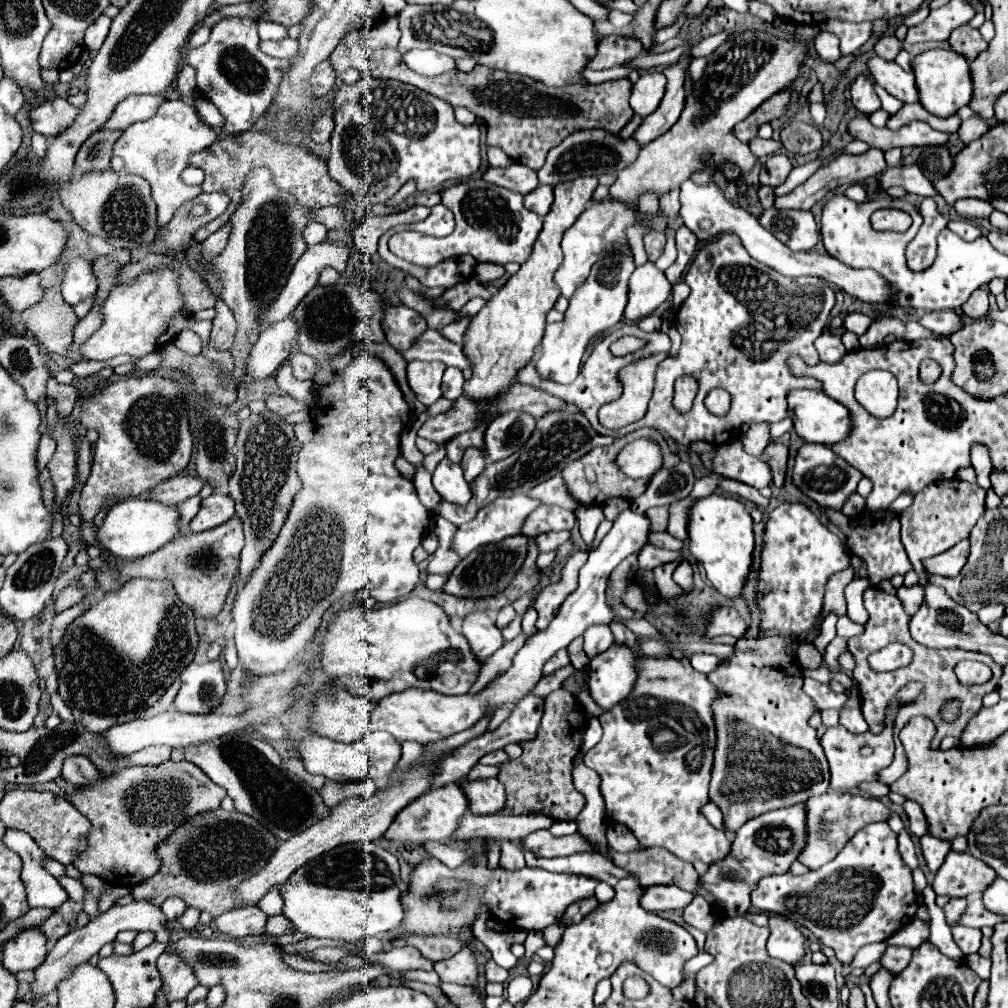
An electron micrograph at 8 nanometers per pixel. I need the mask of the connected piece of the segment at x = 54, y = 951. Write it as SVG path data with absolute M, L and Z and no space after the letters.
M133 900L131 904L127 906L111 906L105 914L97 916L95 920L91 920L87 926L83 928L77 928L77 930L71 930L69 934L65 934L61 940L57 940L53 944L53 948L49 950L47 958L43 960L43 964L35 970L35 980L31 984L31 992L33 992L33 998L31 1002L37 1002L41 996L49 994L55 990L57 982L65 976L69 976L69 970L73 970L77 964L83 964L87 962L93 954L97 954L101 950L103 944L107 942L113 942L115 936L123 930L151 930L155 932L157 940L159 942L167 942L169 940L169 932L167 932L167 918L165 914L161 912L159 906L153 906L149 900Z

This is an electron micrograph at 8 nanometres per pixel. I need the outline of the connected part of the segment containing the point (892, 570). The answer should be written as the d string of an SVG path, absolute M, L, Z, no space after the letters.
M829 510L829 516L831 516L831 520L843 530L843 534L849 536L851 552L853 552L855 556L859 556L859 558L867 564L869 580L871 580L873 584L879 584L879 582L885 580L885 578L893 578L895 574L907 574L909 570L913 570L913 564L911 564L909 558L905 556L905 548L903 548L901 538L899 538L899 520L897 520L899 514L895 514L893 522L869 522L869 524L871 524L871 530L863 530L863 528L851 530L851 528L849 528L849 518L843 516L841 512Z

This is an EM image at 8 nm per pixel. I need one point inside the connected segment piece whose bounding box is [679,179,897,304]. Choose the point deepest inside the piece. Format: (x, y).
(703, 209)

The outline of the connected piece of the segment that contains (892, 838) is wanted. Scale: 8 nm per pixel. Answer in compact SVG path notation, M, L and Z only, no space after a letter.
M887 822L865 826L861 832L853 836L853 840L849 840L849 844L845 844L843 852L837 858L833 858L819 870L811 870L803 876L793 876L789 872L763 876L751 892L751 904L761 912L777 912L809 928L817 940L835 950L837 960L843 966L849 966L853 962L861 946L871 942L883 942L897 930L907 926L915 918L915 912L919 908L911 870L901 860L897 848L897 834L889 828Z

